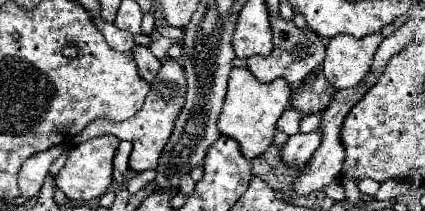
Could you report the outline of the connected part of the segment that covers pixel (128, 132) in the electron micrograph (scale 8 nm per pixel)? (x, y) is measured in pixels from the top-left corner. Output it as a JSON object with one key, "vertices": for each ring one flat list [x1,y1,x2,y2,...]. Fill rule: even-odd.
{"vertices":[[169,60,169,62,163,62,163,66,159,68,157,76,153,78,151,82,151,90,145,98,145,104,143,108,139,110,139,114,135,114,135,118,129,118,125,122,111,122,107,118,97,118,95,122,87,124,83,132,79,132,73,142,79,144,79,142,85,142,85,140,91,140,91,138,97,138,97,136,103,136,105,134,111,134,121,138,121,140,129,140,133,144,133,152,129,156,129,168,135,170,135,172,143,172,143,170,151,170,157,166,159,162,159,156,173,132,173,126,175,126,175,120,183,108,183,102,185,102,185,74,183,74,183,68]]}

